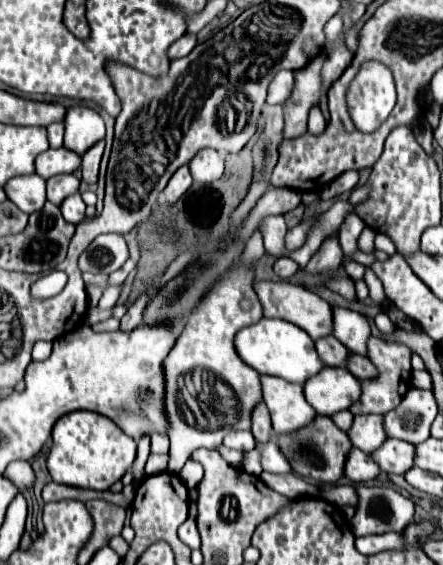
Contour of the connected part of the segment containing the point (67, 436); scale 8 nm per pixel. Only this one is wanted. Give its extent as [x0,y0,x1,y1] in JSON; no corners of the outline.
[47,412,135,490]

